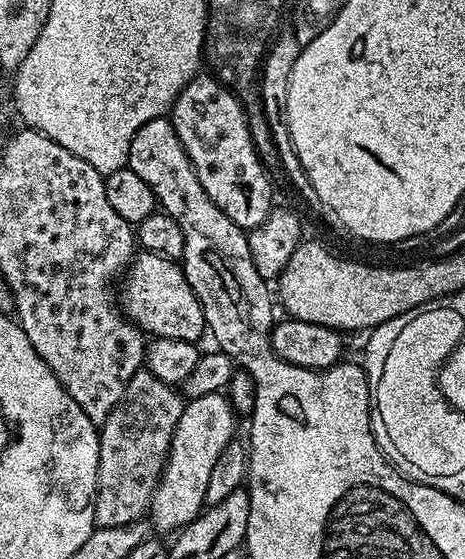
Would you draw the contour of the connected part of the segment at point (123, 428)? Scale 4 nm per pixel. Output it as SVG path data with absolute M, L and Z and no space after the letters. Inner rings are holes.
M146 370L138 371L126 386L118 406L99 425L98 478L96 479L96 528L126 526L149 511L152 495L168 463L174 426L182 418L185 401L175 387Z

